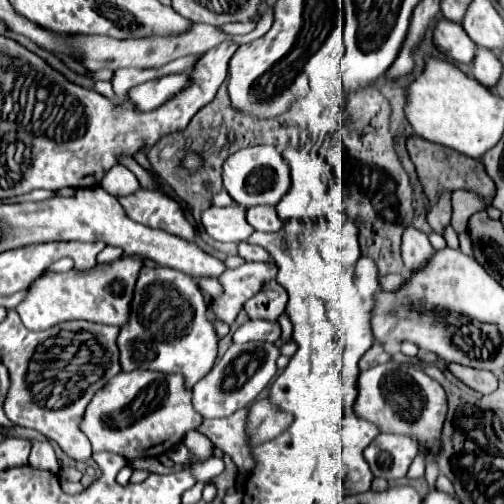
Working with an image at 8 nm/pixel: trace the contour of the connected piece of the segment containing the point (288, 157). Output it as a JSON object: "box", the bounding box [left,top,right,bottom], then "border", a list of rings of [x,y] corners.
{"box":[276,146,328,222],"border":[[[290,146],[282,152],[286,164],[290,166],[292,186],[288,194],[280,200],[276,208],[282,208],[282,222],[300,220],[300,222],[318,222],[320,220],[320,178],[328,164],[310,154],[308,150],[298,150]]]}

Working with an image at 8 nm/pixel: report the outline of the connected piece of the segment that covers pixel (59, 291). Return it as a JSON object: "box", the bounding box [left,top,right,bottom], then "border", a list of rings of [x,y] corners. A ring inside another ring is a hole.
{"box":[16,256,142,330],"border":[[[126,256],[116,262],[122,262],[122,270],[114,272],[110,262],[96,264],[90,270],[70,270],[70,272],[44,272],[32,282],[26,292],[26,298],[16,306],[24,326],[28,330],[48,330],[60,322],[68,320],[90,320],[100,324],[122,326],[128,320],[128,302],[142,268],[140,256]]]}

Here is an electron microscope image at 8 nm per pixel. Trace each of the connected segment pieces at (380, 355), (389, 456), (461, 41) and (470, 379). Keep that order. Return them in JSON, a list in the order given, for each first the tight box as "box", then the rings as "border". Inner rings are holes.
[{"box":[358,342,390,372],"border":[[[374,342],[372,348],[360,358],[358,368],[360,368],[360,372],[362,372],[362,370],[368,370],[368,368],[372,368],[372,366],[376,366],[376,364],[384,364],[384,362],[388,362],[388,360],[390,360],[390,354],[386,354],[384,348],[382,348],[378,342]]]},{"box":[364,434,418,482],"border":[[[378,434],[364,450],[372,474],[388,482],[404,478],[416,454],[418,442],[400,434]]]},{"box":[432,18,476,64],"border":[[[446,18],[438,20],[434,26],[432,42],[446,58],[454,58],[456,62],[470,64],[476,54],[476,44],[468,38],[468,34],[464,34],[464,28]]]},{"box":[446,364,498,394],"border":[[[448,364],[446,366],[458,380],[462,380],[466,386],[474,388],[476,392],[480,394],[490,394],[498,388],[498,380],[492,372],[488,370],[476,370],[476,368],[468,368],[468,366],[462,366],[462,364]]]}]

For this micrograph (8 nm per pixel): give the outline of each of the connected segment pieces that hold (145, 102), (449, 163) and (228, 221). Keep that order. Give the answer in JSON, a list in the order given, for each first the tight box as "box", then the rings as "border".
[{"box":[128,74,188,112],"border":[[[168,74],[156,80],[148,80],[144,84],[134,86],[128,92],[128,100],[138,112],[150,112],[164,104],[170,96],[178,94],[182,88],[188,86],[188,74]]]},{"box":[406,136,494,202],"border":[[[410,136],[406,140],[406,148],[408,148],[410,160],[416,166],[416,172],[418,172],[420,184],[424,188],[424,194],[428,196],[430,202],[434,202],[438,198],[440,190],[450,190],[450,192],[454,192],[454,190],[472,190],[478,196],[482,196],[484,200],[490,200],[494,196],[494,182],[488,178],[488,174],[486,174],[480,160],[468,158],[464,154],[458,154],[452,148],[438,146],[434,142],[428,142],[428,140],[418,138],[418,136]]]},{"box":[200,206,254,242],"border":[[[240,206],[230,208],[208,208],[200,218],[206,234],[218,242],[244,242],[254,230],[246,222],[246,212]]]}]

